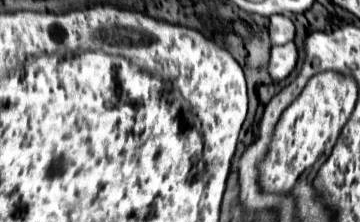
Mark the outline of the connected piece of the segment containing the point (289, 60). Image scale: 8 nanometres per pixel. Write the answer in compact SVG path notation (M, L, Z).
M294 43L272 47L272 57L270 57L270 67L268 67L272 79L274 81L286 79L296 67L296 61L298 61L298 49Z

